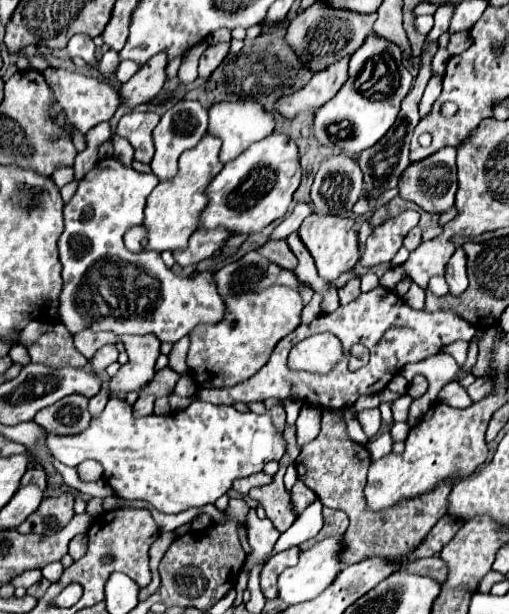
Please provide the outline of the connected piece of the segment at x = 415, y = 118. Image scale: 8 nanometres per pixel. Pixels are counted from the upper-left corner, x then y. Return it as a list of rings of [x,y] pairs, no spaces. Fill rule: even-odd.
[[[431,46],[427,48],[427,52],[421,56],[421,70],[419,70],[419,76],[415,78],[415,86],[413,90],[405,96],[403,104],[401,104],[401,112],[399,112],[399,118],[395,122],[395,126],[391,126],[391,130],[371,148],[363,150],[361,156],[359,156],[359,166],[363,170],[363,182],[365,182],[365,190],[363,190],[363,196],[373,204],[377,200],[377,194],[385,192],[385,190],[391,190],[397,186],[403,170],[411,164],[409,162],[409,142],[411,142],[411,136],[413,136],[413,130],[415,126],[419,124],[419,112],[417,112],[417,104],[421,100],[421,94],[431,78],[431,58],[433,54],[437,52],[437,46]]]

